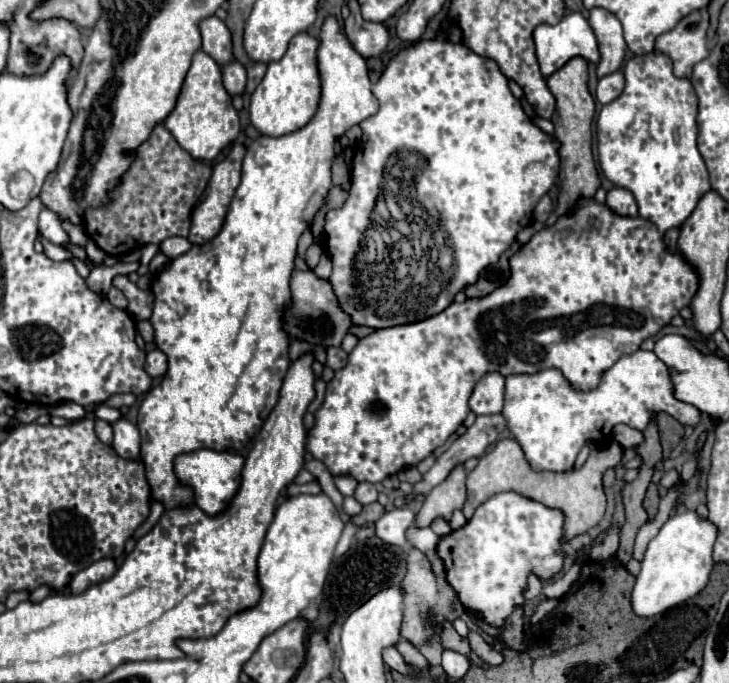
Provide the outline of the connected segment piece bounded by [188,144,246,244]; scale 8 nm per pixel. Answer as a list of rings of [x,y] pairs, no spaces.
[[[234,144],[230,154],[226,156],[226,160],[216,164],[214,174],[212,174],[212,178],[210,178],[210,182],[208,182],[208,186],[206,186],[202,198],[200,198],[200,204],[196,204],[196,208],[192,212],[192,228],[190,228],[190,236],[188,236],[188,240],[192,244],[206,244],[220,232],[222,222],[224,222],[226,212],[228,212],[228,204],[230,204],[230,200],[232,200],[232,196],[234,196],[234,192],[240,184],[244,156],[246,156],[244,144]]]

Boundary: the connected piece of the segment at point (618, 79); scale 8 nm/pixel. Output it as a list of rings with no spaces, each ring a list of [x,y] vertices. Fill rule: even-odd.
[[[620,70],[612,72],[612,74],[598,80],[596,100],[600,104],[608,104],[608,102],[612,102],[614,98],[618,98],[622,94],[622,88],[624,88],[624,74]]]

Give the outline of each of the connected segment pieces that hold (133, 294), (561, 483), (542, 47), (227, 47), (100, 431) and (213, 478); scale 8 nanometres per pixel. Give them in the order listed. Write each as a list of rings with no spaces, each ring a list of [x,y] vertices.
[[[114,276],[112,286],[116,286],[118,290],[122,290],[124,296],[130,300],[128,302],[128,312],[136,320],[150,320],[150,316],[152,316],[152,300],[154,300],[150,292],[140,290],[130,280],[124,280],[124,276]]]
[[[514,438],[500,440],[490,452],[486,452],[478,466],[468,474],[468,500],[462,508],[464,516],[470,518],[474,510],[492,494],[514,490],[522,496],[528,496],[532,500],[538,500],[550,508],[560,508],[566,516],[564,522],[564,540],[570,540],[582,532],[588,532],[592,526],[596,526],[606,510],[606,494],[602,486],[602,474],[608,468],[614,468],[624,458],[624,450],[620,444],[612,442],[606,448],[594,448],[578,470],[566,470],[566,472],[536,472],[530,468],[530,462],[526,460],[520,444]]]
[[[568,12],[558,24],[548,26],[548,24],[540,24],[534,30],[534,44],[536,44],[536,58],[540,62],[540,70],[542,74],[548,78],[550,74],[554,74],[556,70],[560,70],[568,60],[580,56],[592,64],[600,62],[600,52],[598,52],[598,44],[596,44],[596,36],[594,30],[590,28],[588,20],[580,14],[580,12]]]
[[[210,16],[200,24],[200,32],[202,32],[202,50],[214,58],[220,66],[228,64],[234,60],[232,56],[232,36],[230,30],[226,28],[226,24],[216,18]]]
[[[96,420],[96,436],[104,442],[110,444],[112,442],[112,426],[104,420]]]
[[[196,450],[190,454],[182,454],[176,458],[176,474],[182,484],[192,486],[194,502],[208,516],[216,516],[228,508],[226,502],[232,502],[240,488],[240,472],[244,466],[244,458],[234,452],[216,452],[216,450]]]

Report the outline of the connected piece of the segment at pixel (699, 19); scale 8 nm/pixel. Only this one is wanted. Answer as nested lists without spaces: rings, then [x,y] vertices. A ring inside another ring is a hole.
[[[698,10],[682,18],[674,30],[658,36],[656,50],[672,58],[674,76],[690,78],[694,64],[708,56],[706,30],[708,30],[708,12]]]

